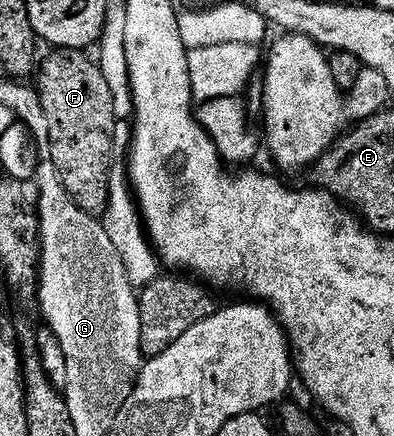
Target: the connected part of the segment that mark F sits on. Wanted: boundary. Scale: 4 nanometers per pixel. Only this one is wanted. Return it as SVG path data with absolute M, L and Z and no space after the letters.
M54 50L51 56L41 61L36 72L36 91L44 118L48 118L48 158L56 166L58 176L64 182L68 194L84 211L91 214L102 214L109 202L109 174L113 156L113 116L112 93L108 90L107 79L101 74L97 59L89 60L82 50Z

